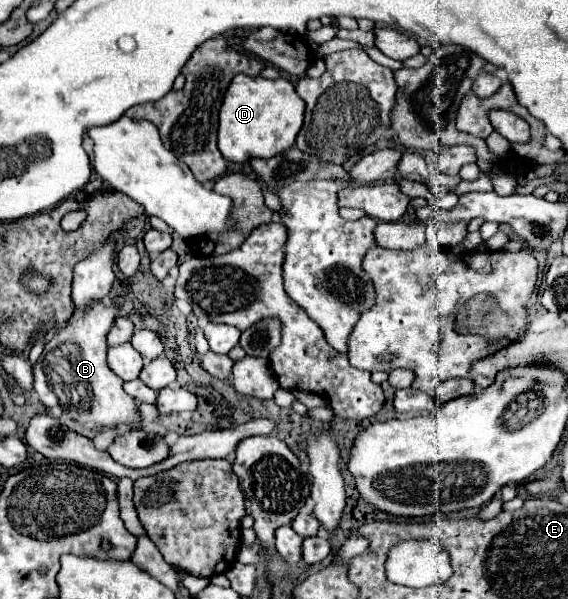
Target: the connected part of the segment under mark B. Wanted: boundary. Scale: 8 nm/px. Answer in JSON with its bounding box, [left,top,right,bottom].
[34,301,138,427]

